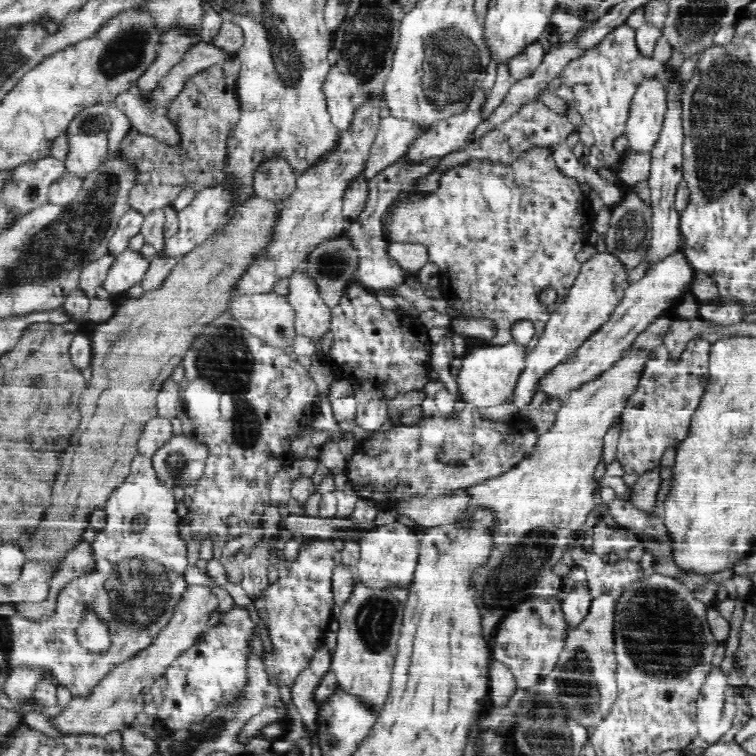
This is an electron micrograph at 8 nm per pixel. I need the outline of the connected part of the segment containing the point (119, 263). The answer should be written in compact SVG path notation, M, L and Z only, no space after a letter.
M128 248L114 259L104 281L104 288L110 296L132 288L142 282L154 260L144 257L141 252Z

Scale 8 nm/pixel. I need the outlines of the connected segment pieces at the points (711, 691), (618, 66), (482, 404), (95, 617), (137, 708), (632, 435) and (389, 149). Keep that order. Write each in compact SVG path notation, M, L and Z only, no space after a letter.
M714 667L697 700L699 736L716 744L732 726L737 710L734 688L728 685L725 673Z
M622 24L613 28L600 42L590 46L580 56L569 60L558 78L550 82L549 89L559 94L569 106L576 108L584 122L592 127L596 147L604 155L605 166L610 167L616 165L623 155L616 152L612 144L617 137L625 134L630 100L636 92L636 86L644 76L658 74L660 71L660 61L640 56L635 30Z
M510 340L502 346L469 348L461 357L461 369L457 384L459 392L465 401L476 406L481 411L488 410L491 406L511 401L519 378L524 369L527 369L527 360L530 353L523 343Z
M98 599L85 600L81 608L81 620L75 629L77 645L91 653L105 653L114 644L112 622L98 613Z
M187 584L174 608L171 620L158 632L148 648L141 650L132 661L120 664L114 673L108 674L87 697L73 697L63 713L51 718L65 735L92 735L104 737L115 730L122 731L143 710L143 696L154 682L164 676L176 656L190 649L203 634L206 634L212 614L219 610L220 600L210 587L212 584Z
M695 337L687 344L681 361L672 365L664 345L651 354L638 388L621 414L617 438L617 460L628 474L658 468L662 454L688 436L692 415L708 384L710 342Z
M392 114L382 119L369 151L364 177L372 178L398 158L406 156L412 150L412 146L428 134L430 127L430 124L416 123L406 118L394 117Z

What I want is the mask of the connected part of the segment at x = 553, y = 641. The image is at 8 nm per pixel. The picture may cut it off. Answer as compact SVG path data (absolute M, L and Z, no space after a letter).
M556 596L533 597L517 603L513 612L506 615L497 628L494 646L491 646L492 656L512 672L518 687L528 689L552 673L567 636Z

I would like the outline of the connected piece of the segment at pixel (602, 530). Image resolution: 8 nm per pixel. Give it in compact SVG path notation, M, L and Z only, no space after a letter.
M599 520L592 530L593 552L596 552L598 556L610 552L626 554L631 548L636 548L640 544L640 540L634 532L630 533L627 528L614 531L603 520Z

